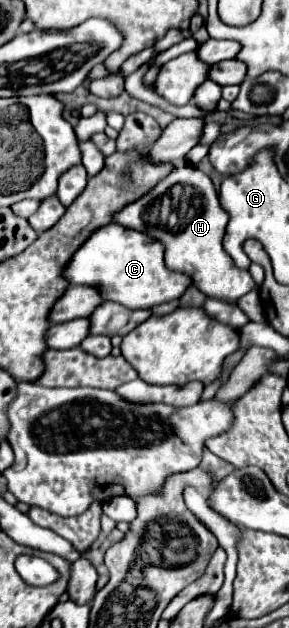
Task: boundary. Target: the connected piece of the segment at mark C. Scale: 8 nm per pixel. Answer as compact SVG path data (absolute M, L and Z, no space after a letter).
M109 223L89 235L65 265L63 277L69 285L89 285L101 291L103 301L121 303L129 309L149 309L179 299L191 285L183 273L169 271L163 263L163 245L145 233Z

